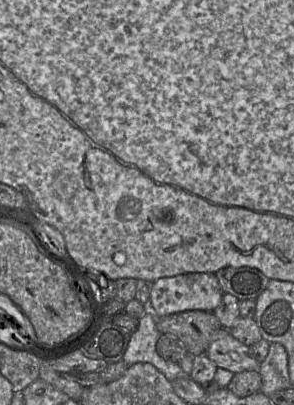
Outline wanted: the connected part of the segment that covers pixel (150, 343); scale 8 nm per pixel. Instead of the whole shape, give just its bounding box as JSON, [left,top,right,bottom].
[122,309,190,382]

